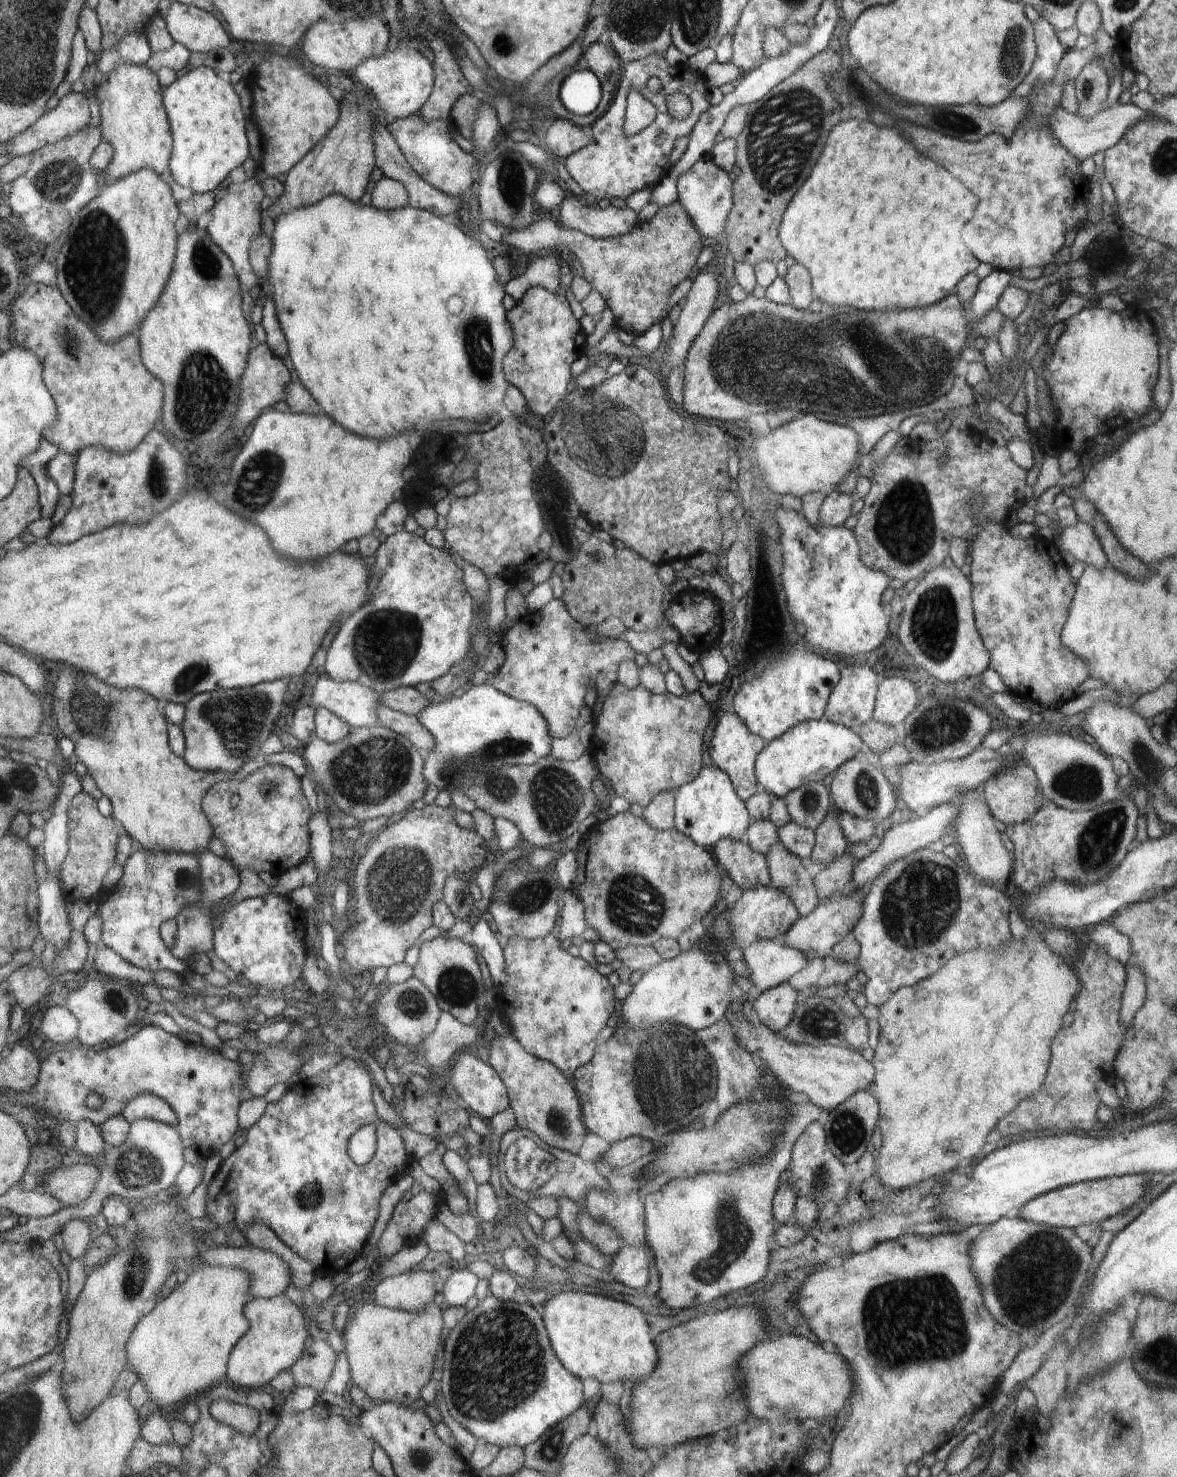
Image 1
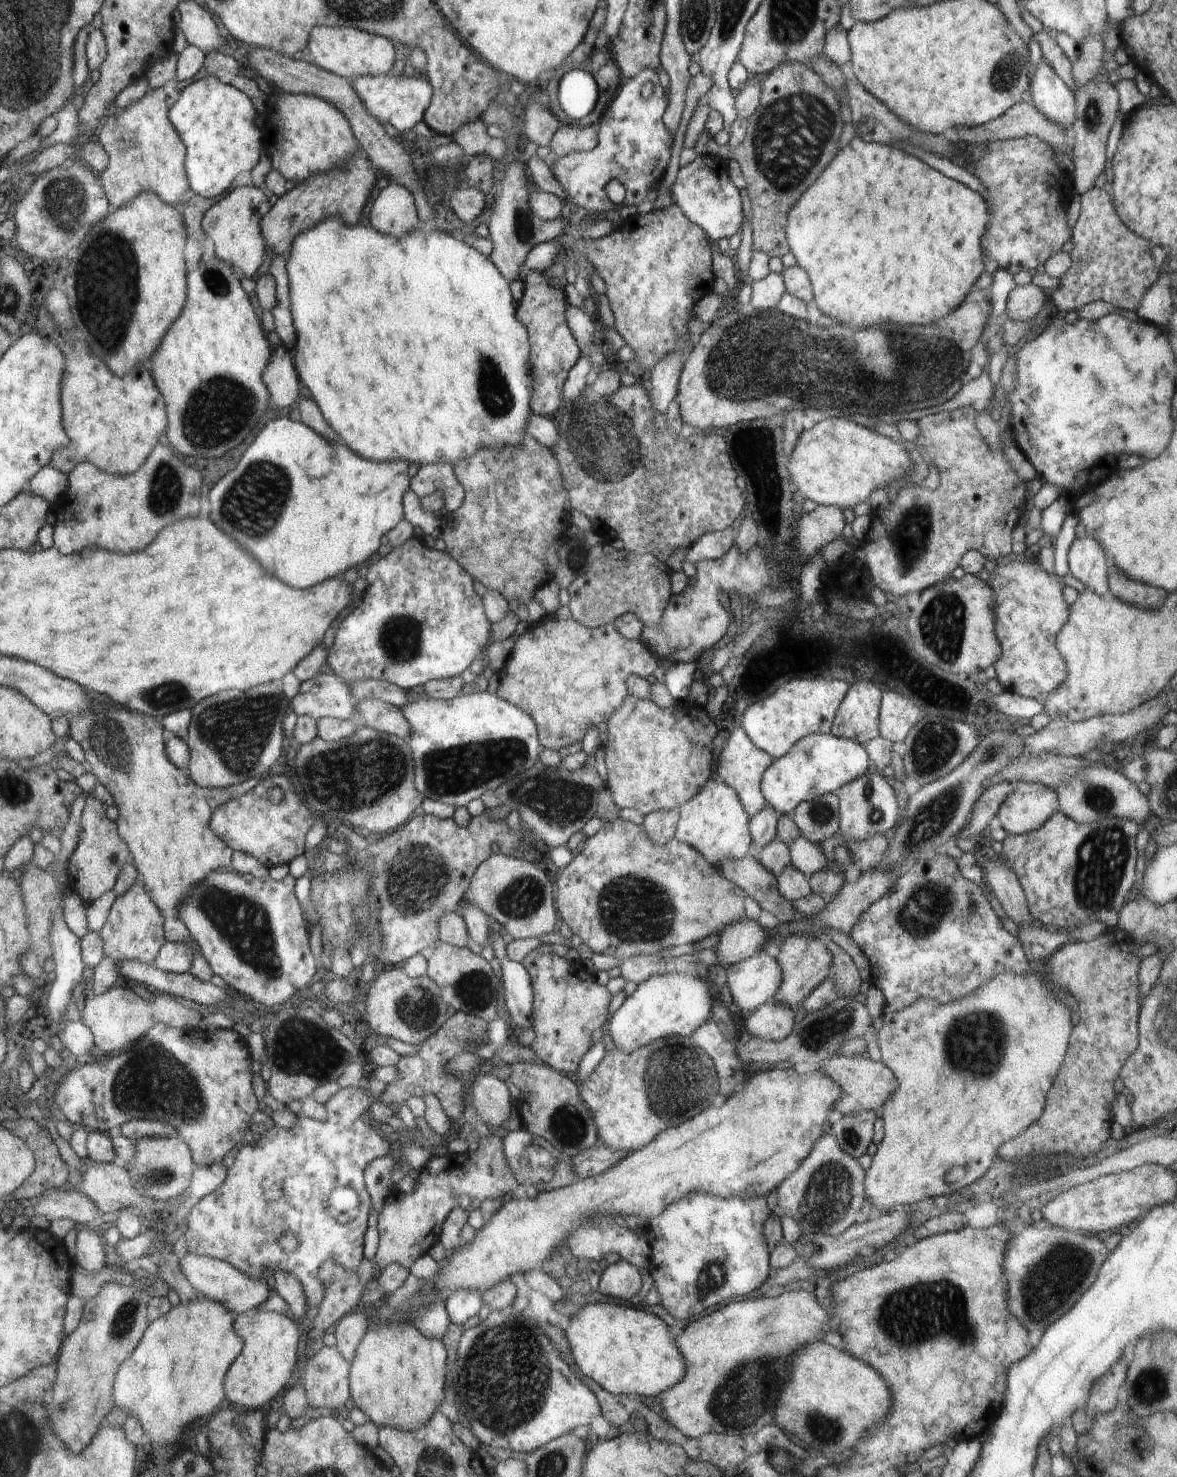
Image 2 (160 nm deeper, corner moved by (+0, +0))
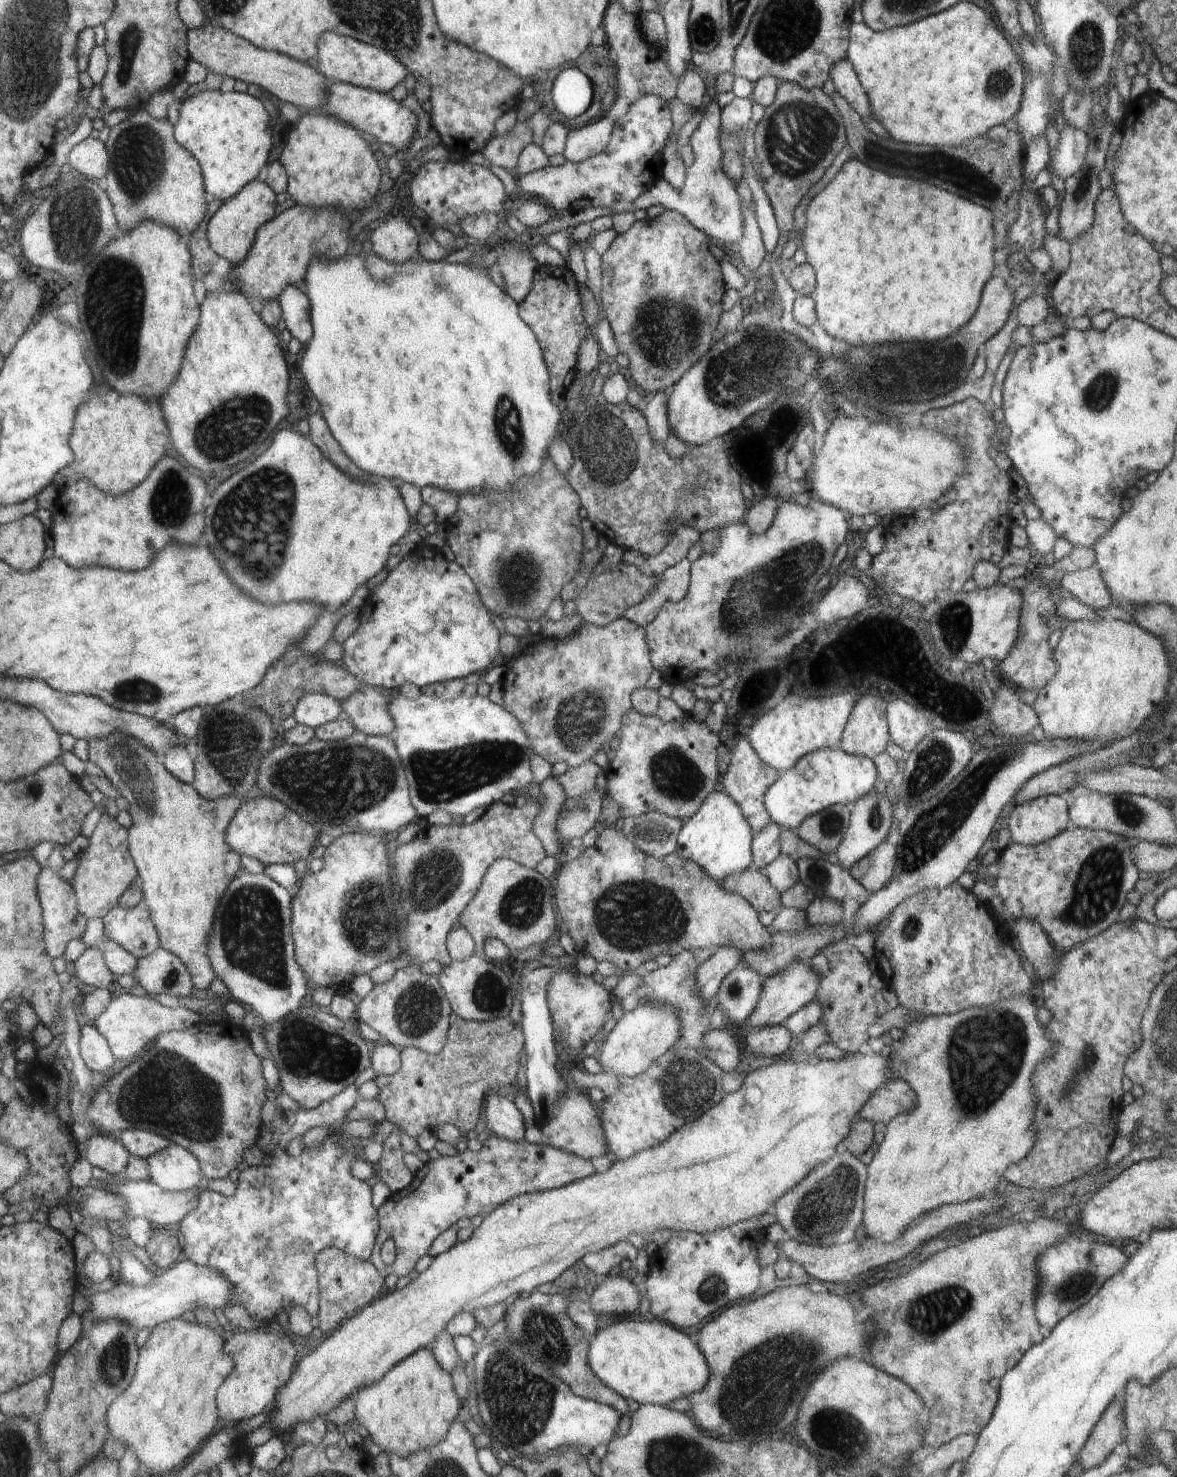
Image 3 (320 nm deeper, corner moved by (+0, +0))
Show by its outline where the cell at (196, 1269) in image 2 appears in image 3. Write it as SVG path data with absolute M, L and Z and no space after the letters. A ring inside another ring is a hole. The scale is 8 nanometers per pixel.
M181 1258L170 1269L157 1272L154 1276L154 1280L144 1286L144 1284L129 1284L126 1282L118 1282L114 1287L106 1292L92 1292L87 1291L90 1295L89 1301L91 1308L86 1315L86 1319L89 1317L104 1318L104 1320L120 1320L120 1322L126 1322L126 1324L132 1324L136 1328L156 1328L158 1324L163 1324L168 1320L181 1318L181 1315L185 1311L194 1311L194 1308L200 1306L208 1306L210 1309L226 1308L228 1304L232 1304L235 1300L236 1292L234 1286L228 1282L228 1278L224 1276L222 1272L218 1272L216 1268L210 1268L210 1266L203 1266L202 1264L196 1264L195 1261Z

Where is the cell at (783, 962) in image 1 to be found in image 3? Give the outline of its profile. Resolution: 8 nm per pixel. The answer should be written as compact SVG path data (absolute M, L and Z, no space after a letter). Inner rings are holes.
M744 962L722 980L716 1002L732 1024L744 1026L754 1014L763 996L764 981L760 972L748 968Z

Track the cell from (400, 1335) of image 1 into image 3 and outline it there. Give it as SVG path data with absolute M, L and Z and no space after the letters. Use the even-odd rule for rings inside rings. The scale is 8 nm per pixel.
M430 1347L422 1348L403 1363L396 1364L383 1380L360 1388L354 1398L355 1418L366 1428L374 1443L388 1455L402 1457L424 1452L426 1448L442 1442L460 1410L450 1374L436 1360Z

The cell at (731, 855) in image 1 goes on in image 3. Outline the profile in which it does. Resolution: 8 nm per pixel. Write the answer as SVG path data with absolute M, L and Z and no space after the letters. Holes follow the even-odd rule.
M748 868L740 875L728 876L722 884L727 892L744 896L758 912L779 913L783 909L781 893L768 881L762 869Z

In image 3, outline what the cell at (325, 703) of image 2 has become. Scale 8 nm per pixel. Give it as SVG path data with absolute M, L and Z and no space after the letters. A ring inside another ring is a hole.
M308 692L299 700L293 717L297 723L315 730L318 726L336 720L342 712L342 704L338 698L324 692Z

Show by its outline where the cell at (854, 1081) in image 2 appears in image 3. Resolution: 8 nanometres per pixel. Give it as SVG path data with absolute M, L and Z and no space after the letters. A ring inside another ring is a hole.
M899 1077L892 1078L882 1088L876 1088L860 1113L860 1119L870 1120L873 1124L888 1123L894 1116L910 1112L916 1106L916 1094L906 1080Z

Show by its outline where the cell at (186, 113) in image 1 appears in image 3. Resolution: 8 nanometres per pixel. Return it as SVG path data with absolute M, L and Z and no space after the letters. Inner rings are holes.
M217 89L200 91L190 98L180 98L178 110L180 116L174 127L175 140L202 166L204 185L208 194L222 202L239 195L258 176L258 172L262 170L262 166L270 156L272 134L270 134L270 114L266 112L266 106L262 106L262 102L250 94L222 92Z

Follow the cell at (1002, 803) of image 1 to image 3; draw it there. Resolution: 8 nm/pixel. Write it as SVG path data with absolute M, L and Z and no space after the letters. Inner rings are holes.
M1050 794L1017 803L1007 827L1012 841L1035 846L1070 826L1069 806L1062 796Z

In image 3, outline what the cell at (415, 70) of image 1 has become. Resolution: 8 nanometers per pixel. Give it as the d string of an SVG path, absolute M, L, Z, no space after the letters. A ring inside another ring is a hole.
M336 80L328 82L328 94L330 94L330 100L324 106L324 112L336 116L336 120L352 126L366 137L376 139L380 144L396 146L399 154L406 152L414 132L417 132L416 116L406 106L403 106L402 102L398 102L378 90Z

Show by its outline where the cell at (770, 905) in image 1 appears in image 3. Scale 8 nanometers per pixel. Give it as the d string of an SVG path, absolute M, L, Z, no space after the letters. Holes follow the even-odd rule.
M734 946L718 948L716 954L700 966L698 974L700 996L710 1002L719 992L722 980L741 962L741 955Z

